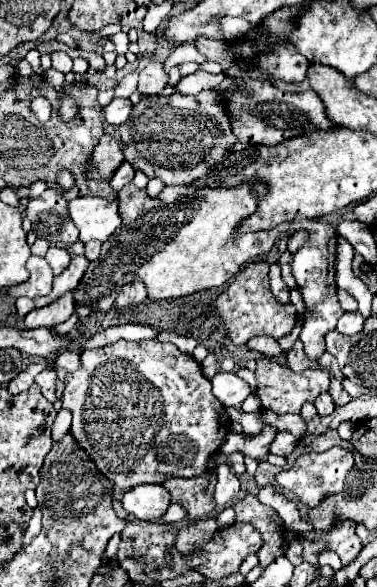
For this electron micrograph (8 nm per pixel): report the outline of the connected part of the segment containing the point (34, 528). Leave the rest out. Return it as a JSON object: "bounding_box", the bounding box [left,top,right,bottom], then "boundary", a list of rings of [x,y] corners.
{"bounding_box":[22,507,42,547],"boundary":[[[37,507],[33,510],[33,515],[29,521],[28,527],[26,531],[24,531],[24,535],[22,537],[22,547],[29,545],[32,539],[38,535],[42,527],[41,520],[42,512],[40,511],[40,508]]]}

